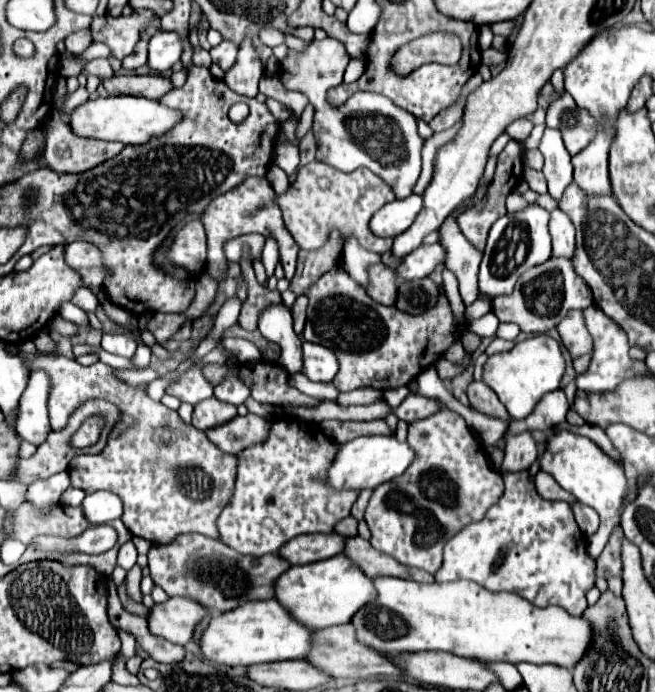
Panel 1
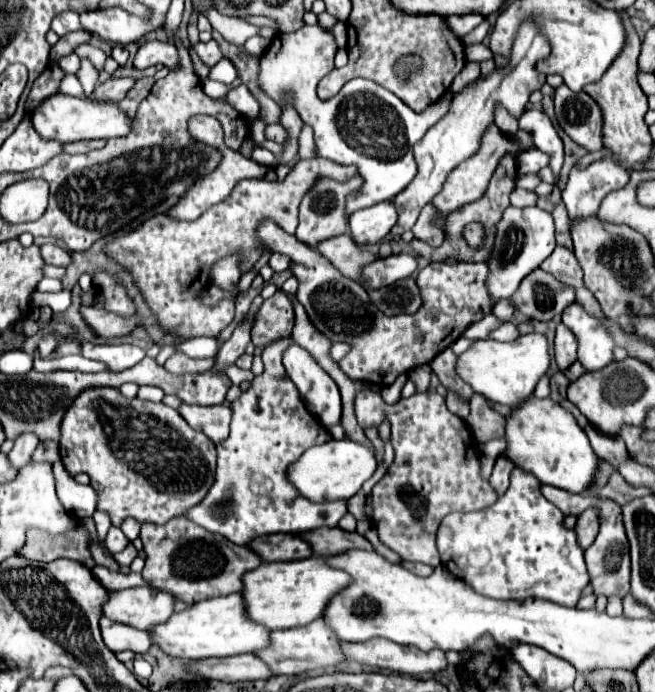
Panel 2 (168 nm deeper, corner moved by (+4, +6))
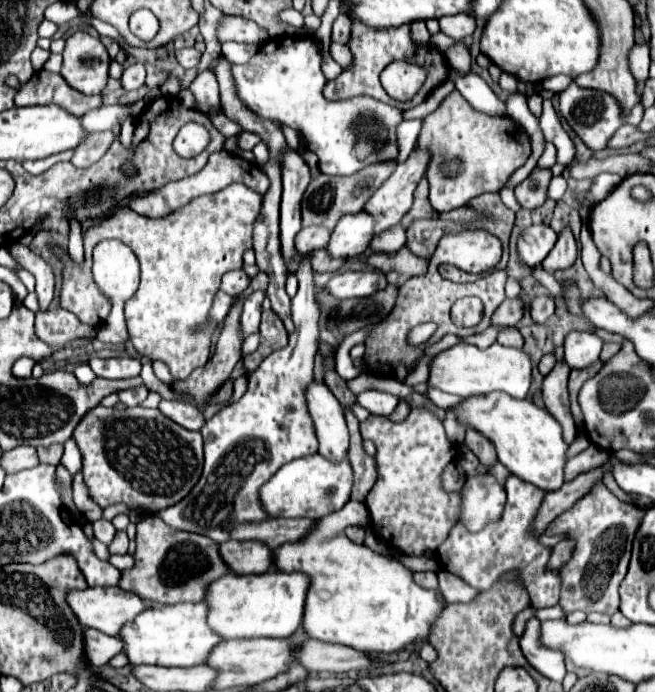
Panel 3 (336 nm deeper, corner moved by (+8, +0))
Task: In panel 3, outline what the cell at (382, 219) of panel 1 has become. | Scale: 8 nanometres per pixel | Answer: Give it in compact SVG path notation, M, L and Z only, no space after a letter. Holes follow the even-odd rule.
M365 211L341 217L341 221L331 233L327 251L339 259L363 255L369 249L371 239L375 235L373 227L375 227L375 221Z

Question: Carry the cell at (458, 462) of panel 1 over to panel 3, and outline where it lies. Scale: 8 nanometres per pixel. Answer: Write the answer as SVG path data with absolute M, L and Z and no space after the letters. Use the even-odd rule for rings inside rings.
M411 407L411 413L405 421L391 421L381 415L369 415L361 423L363 439L371 439L377 445L377 483L369 491L365 503L371 513L373 531L385 539L391 547L399 549L409 557L425 557L427 553L435 553L435 549L445 541L449 529L459 521L461 507L461 491L445 491L441 477L445 467L455 459L457 447L447 439L441 419L429 407Z

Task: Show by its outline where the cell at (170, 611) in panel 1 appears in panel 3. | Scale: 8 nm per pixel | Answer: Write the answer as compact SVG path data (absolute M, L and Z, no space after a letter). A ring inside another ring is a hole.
M87 587L83 591L71 591L67 601L83 627L99 629L107 635L119 635L125 623L147 609L141 597L121 587Z

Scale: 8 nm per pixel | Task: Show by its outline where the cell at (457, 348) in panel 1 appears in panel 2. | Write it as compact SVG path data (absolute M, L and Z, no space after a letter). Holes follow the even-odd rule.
M448 391L446 396L447 408L462 419L466 419L470 413L468 403L465 403L454 391Z

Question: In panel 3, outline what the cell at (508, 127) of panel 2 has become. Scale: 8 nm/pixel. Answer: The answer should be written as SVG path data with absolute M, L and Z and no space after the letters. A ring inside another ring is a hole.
M451 69L449 79L455 83L455 89L473 105L473 109L491 117L509 117L505 101L501 101L477 73L469 71L465 77L457 77L457 71Z

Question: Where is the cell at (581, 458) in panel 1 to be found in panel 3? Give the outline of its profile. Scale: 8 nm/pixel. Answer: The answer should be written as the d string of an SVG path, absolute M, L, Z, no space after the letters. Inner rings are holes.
M489 393L485 397L469 397L463 403L457 405L457 415L461 421L465 421L467 425L471 425L473 429L477 429L479 433L483 433L485 437L489 437L497 449L497 457L499 461L519 479L533 483L535 487L543 489L543 491L557 491L561 489L561 485L565 483L565 463L567 463L567 449L569 445L563 439L563 429L557 423L557 419L553 419L553 415L549 415L547 409L537 407L533 401L529 399L515 399L509 397L505 393Z

